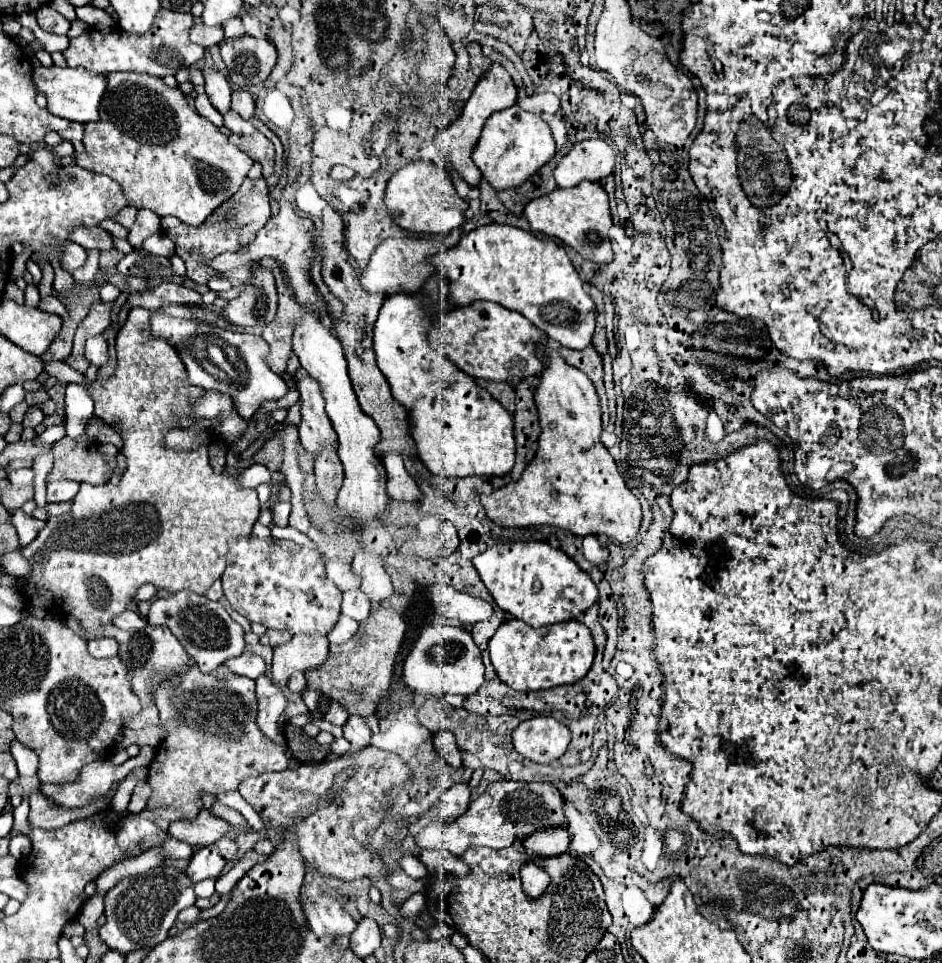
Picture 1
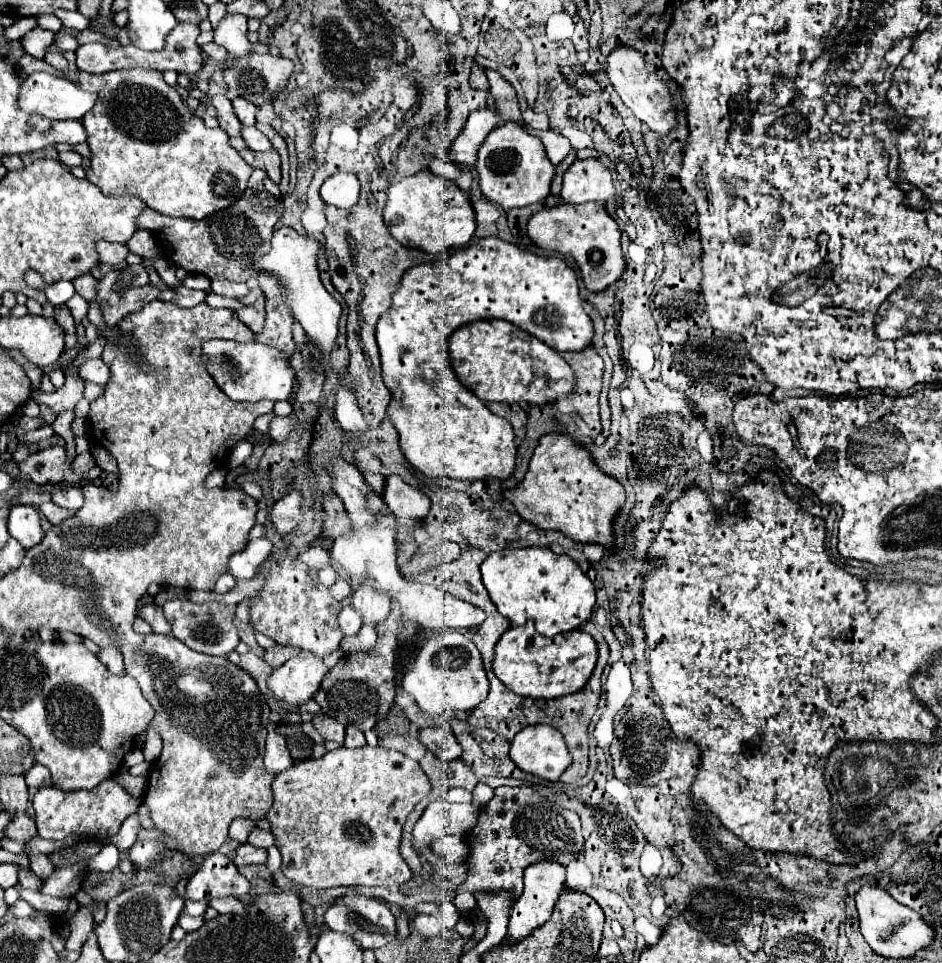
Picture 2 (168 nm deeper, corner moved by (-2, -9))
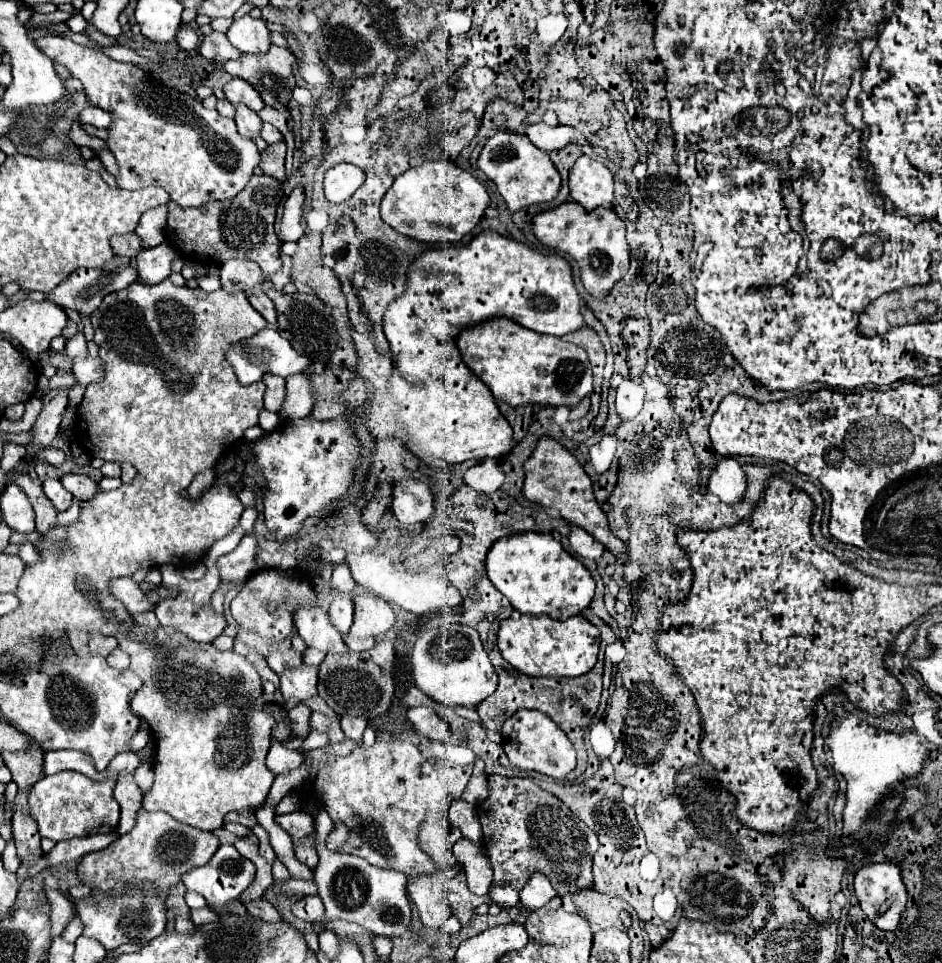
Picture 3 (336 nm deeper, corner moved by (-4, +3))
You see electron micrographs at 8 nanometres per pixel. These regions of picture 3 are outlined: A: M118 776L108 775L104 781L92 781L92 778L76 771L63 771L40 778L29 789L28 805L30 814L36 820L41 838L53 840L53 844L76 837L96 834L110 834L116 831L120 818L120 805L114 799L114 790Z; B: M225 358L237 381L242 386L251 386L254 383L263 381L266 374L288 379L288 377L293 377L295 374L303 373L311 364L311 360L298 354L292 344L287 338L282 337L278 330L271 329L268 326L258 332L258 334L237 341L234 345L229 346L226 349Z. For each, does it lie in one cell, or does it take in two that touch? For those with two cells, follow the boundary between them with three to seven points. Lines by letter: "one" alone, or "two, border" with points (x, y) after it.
A: one
B: one

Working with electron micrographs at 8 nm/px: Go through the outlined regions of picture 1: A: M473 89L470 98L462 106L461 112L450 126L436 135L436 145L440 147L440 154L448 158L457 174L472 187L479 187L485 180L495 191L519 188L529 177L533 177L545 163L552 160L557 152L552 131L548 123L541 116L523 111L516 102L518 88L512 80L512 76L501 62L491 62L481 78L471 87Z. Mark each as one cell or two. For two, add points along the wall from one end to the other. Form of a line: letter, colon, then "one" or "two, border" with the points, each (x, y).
A: two, border (515, 104), (497, 110), (485, 121), (473, 147), (471, 158), (481, 171), (483, 179)

